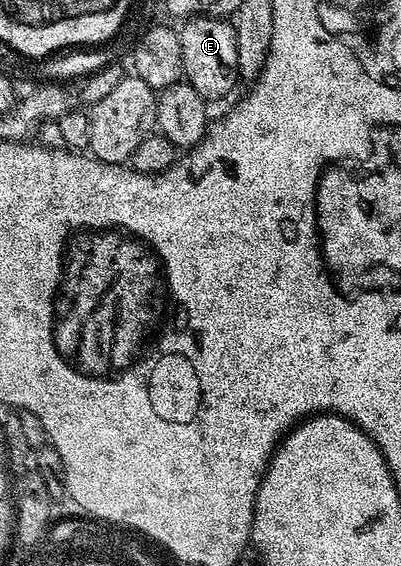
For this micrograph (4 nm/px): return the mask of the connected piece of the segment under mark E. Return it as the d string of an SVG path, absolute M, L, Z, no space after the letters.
M192 17L178 28L183 79L208 101L223 99L240 82L235 28L223 17Z

